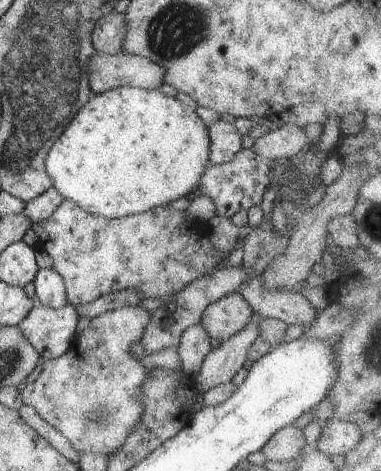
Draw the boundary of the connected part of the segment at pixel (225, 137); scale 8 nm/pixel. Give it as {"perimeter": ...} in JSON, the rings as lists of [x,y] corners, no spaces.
{"perimeter":[[[217,121],[208,126],[210,136],[211,165],[222,165],[231,162],[243,149],[241,135],[235,125],[227,121]]]}

